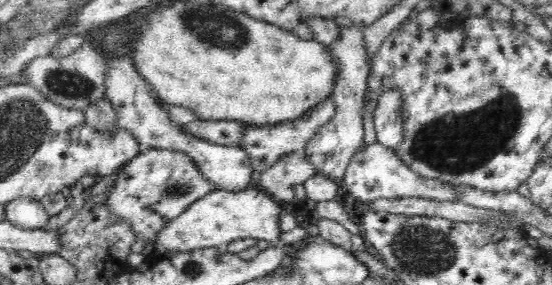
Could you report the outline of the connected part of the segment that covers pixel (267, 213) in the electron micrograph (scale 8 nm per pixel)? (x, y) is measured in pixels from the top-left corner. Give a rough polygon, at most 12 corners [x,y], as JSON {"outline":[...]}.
{"outline":[[257,185],[215,189],[152,240],[156,251],[280,244],[280,204]]}

